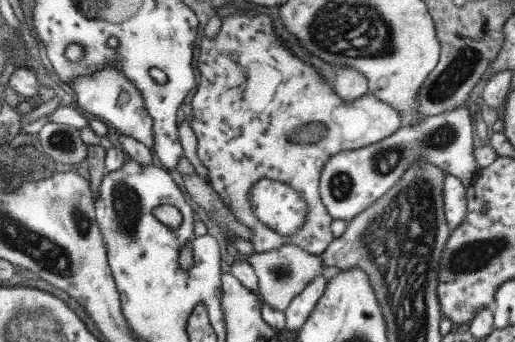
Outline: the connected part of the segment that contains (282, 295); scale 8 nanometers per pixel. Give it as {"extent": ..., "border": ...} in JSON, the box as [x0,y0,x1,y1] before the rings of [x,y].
{"extent":[247,245,324,310],"border":[[[284,245],[282,248],[250,255],[247,258],[259,278],[259,298],[276,310],[286,310],[294,300],[318,275],[324,272],[324,259],[296,245]]]}

